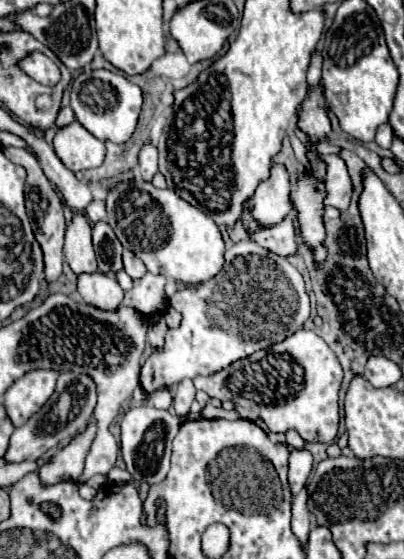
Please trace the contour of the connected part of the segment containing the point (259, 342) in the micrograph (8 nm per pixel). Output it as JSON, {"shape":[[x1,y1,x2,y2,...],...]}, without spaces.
{"shape":[[252,240,236,242,232,248,226,250,226,264,220,274,216,274,212,280,202,282,198,286,186,286,178,290,170,306,182,314,180,328,170,328,164,336,164,344,160,350,152,350,150,358,142,366,140,372,140,386,152,394,162,388,170,388,178,384,184,378,196,378,196,376,210,376,224,368,228,368,232,362,246,358,258,350,264,350,276,342,282,342,290,334,294,334,310,316,310,300,304,288,304,278,300,272,286,260,270,250,264,250]]}

